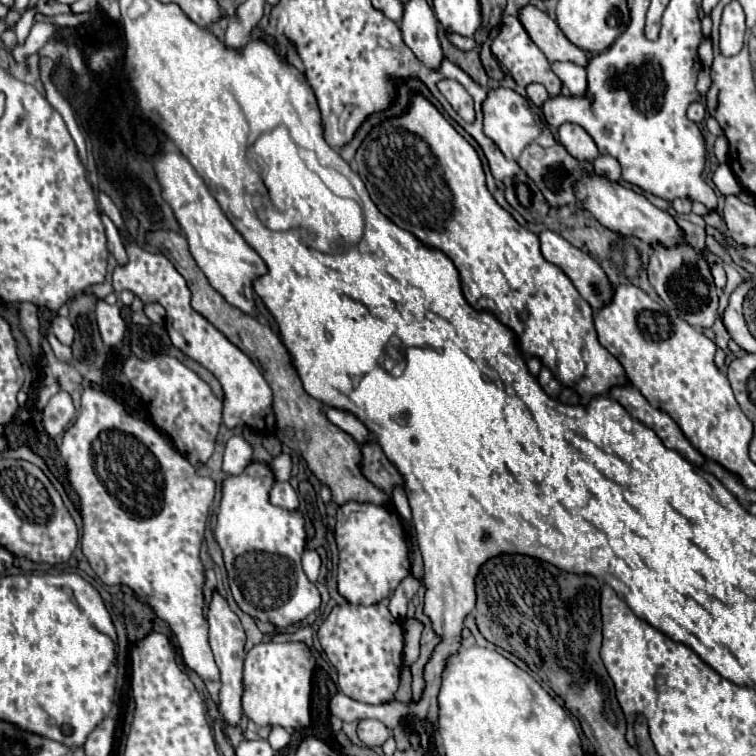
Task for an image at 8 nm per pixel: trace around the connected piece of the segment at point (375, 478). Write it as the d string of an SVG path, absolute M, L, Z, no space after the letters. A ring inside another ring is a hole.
M369 443L361 447L363 453L363 475L377 485L379 489L391 493L393 485L403 485L403 479L399 471L385 459L381 447L377 443Z

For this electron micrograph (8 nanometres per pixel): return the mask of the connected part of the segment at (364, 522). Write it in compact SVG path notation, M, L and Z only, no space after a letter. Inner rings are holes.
M355 501L341 505L334 536L339 550L337 589L349 603L373 605L387 599L411 571L407 533L397 515L379 505Z

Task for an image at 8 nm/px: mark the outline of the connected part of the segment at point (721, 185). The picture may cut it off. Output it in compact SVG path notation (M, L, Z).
M719 165L713 173L713 183L717 185L717 189L723 195L739 195L741 193L741 185L739 181L733 177L731 169L727 165Z

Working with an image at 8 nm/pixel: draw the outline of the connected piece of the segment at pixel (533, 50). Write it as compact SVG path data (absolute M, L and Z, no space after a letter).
M505 15L503 21L501 21L501 29L499 29L499 35L493 39L491 43L491 53L497 57L497 61L501 65L505 65L511 73L511 77L515 79L515 83L519 87L527 87L529 83L541 83L551 97L559 95L561 93L561 79L551 71L551 63L547 61L547 57L543 55L543 51L531 41L529 33L525 31L525 27L521 25L521 21L515 17L515 15Z

